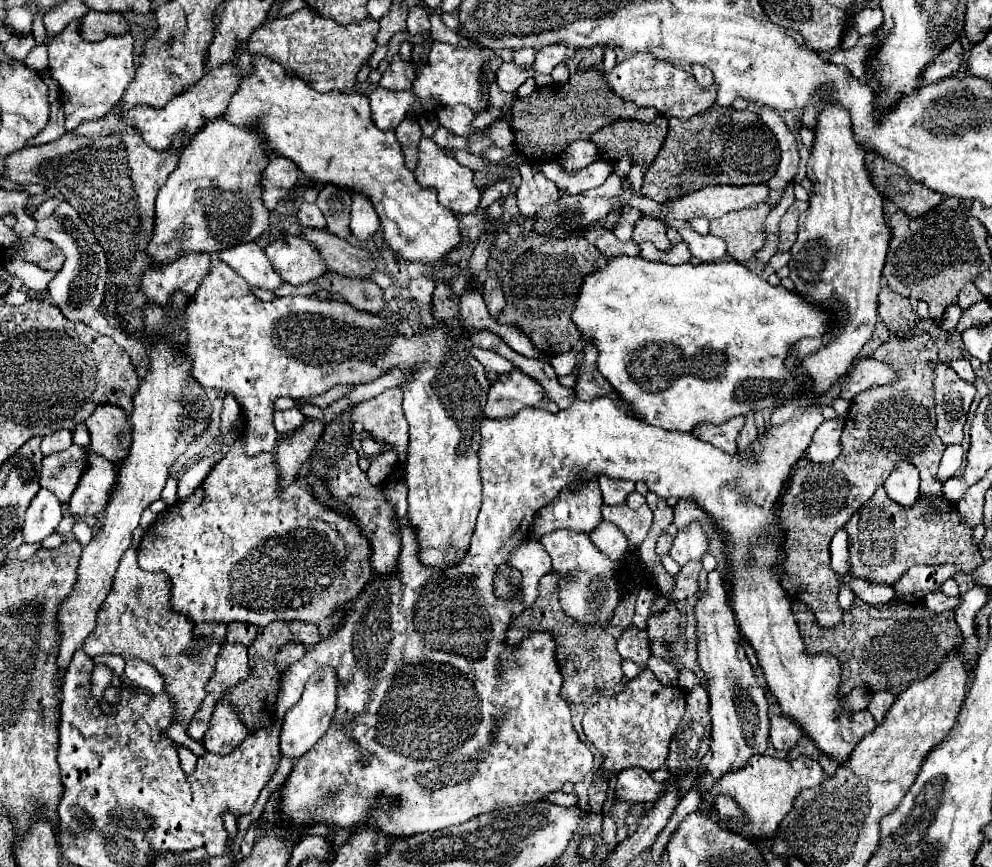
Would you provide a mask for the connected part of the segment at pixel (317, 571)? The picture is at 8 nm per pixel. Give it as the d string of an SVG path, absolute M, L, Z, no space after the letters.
M243 438L211 468L209 476L193 496L175 506L175 514L163 516L145 530L137 548L139 568L147 572L165 572L171 582L169 606L185 614L189 622L247 622L255 626L273 620L323 622L339 604L357 598L373 576L371 542L363 534L357 518L339 508L331 508L313 496L305 476L281 488L279 468L271 454L245 456Z

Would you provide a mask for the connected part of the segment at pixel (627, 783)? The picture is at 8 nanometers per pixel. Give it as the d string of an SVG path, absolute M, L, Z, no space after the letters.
M625 768L617 776L617 800L633 800L643 804L657 802L669 790L667 782L655 782L643 768Z

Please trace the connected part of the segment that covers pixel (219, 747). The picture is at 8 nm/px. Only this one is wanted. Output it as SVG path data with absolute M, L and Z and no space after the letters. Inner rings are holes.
M215 708L201 744L207 752L231 754L247 734L245 724L237 720L237 712L233 712L233 708Z

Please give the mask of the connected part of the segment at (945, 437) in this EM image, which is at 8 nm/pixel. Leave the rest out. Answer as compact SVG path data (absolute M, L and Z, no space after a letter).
M943 362L935 368L935 410L937 410L937 436L945 444L963 442L963 426L969 406L975 398L975 386L961 380Z

